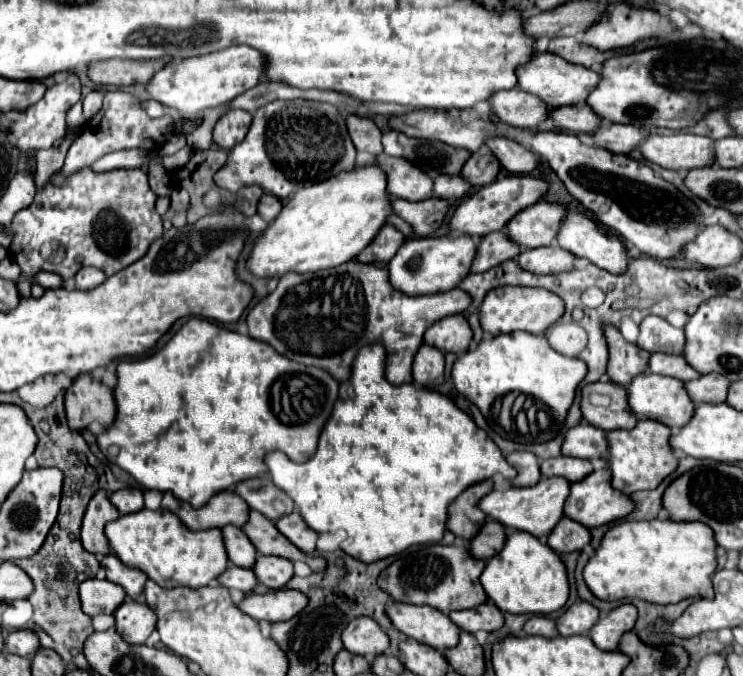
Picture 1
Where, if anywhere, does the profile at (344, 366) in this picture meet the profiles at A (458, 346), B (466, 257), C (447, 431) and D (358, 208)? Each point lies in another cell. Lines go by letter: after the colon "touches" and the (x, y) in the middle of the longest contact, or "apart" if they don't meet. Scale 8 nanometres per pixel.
A: touches (437, 321)
B: touches (413, 294)
C: touches (383, 368)
D: touches (316, 271)

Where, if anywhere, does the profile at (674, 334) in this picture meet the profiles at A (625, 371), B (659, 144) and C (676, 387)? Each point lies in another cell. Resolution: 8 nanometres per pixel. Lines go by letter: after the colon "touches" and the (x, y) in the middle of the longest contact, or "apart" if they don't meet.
A: touches (643, 348)
B: apart
C: apart

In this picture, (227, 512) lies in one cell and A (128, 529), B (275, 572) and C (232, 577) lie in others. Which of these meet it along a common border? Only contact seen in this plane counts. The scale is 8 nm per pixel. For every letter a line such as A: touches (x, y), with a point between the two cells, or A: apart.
A: touches (185, 525)
B: apart
C: apart

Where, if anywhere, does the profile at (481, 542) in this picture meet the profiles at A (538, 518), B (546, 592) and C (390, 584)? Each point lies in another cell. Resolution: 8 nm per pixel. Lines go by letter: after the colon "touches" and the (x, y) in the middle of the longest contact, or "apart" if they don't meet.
A: touches (498, 521)
B: touches (501, 548)
C: touches (472, 555)

